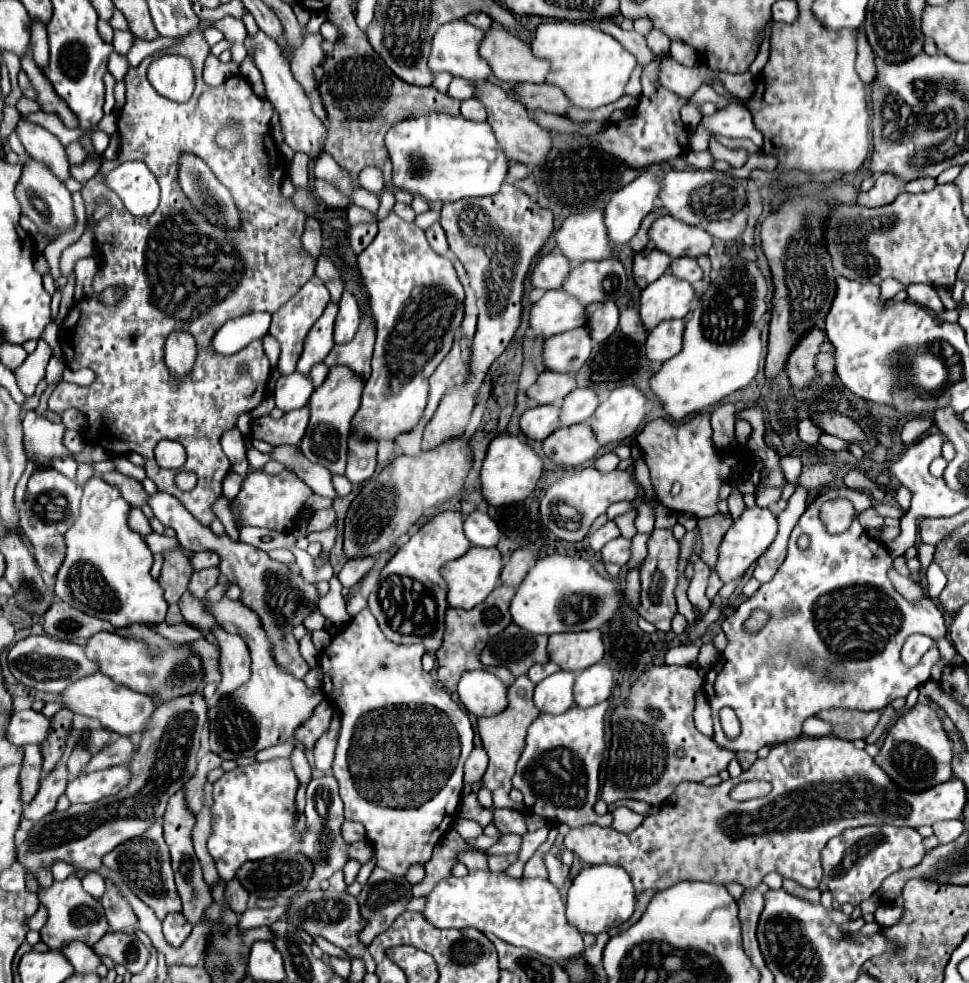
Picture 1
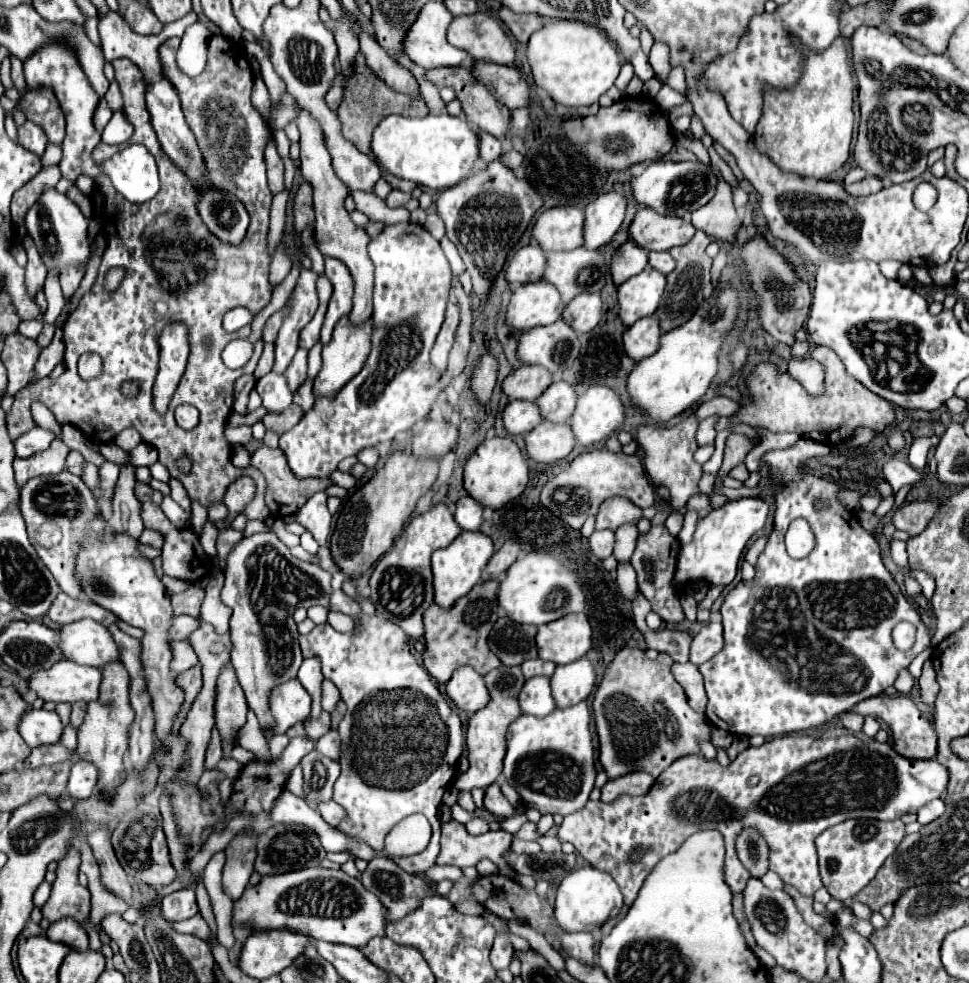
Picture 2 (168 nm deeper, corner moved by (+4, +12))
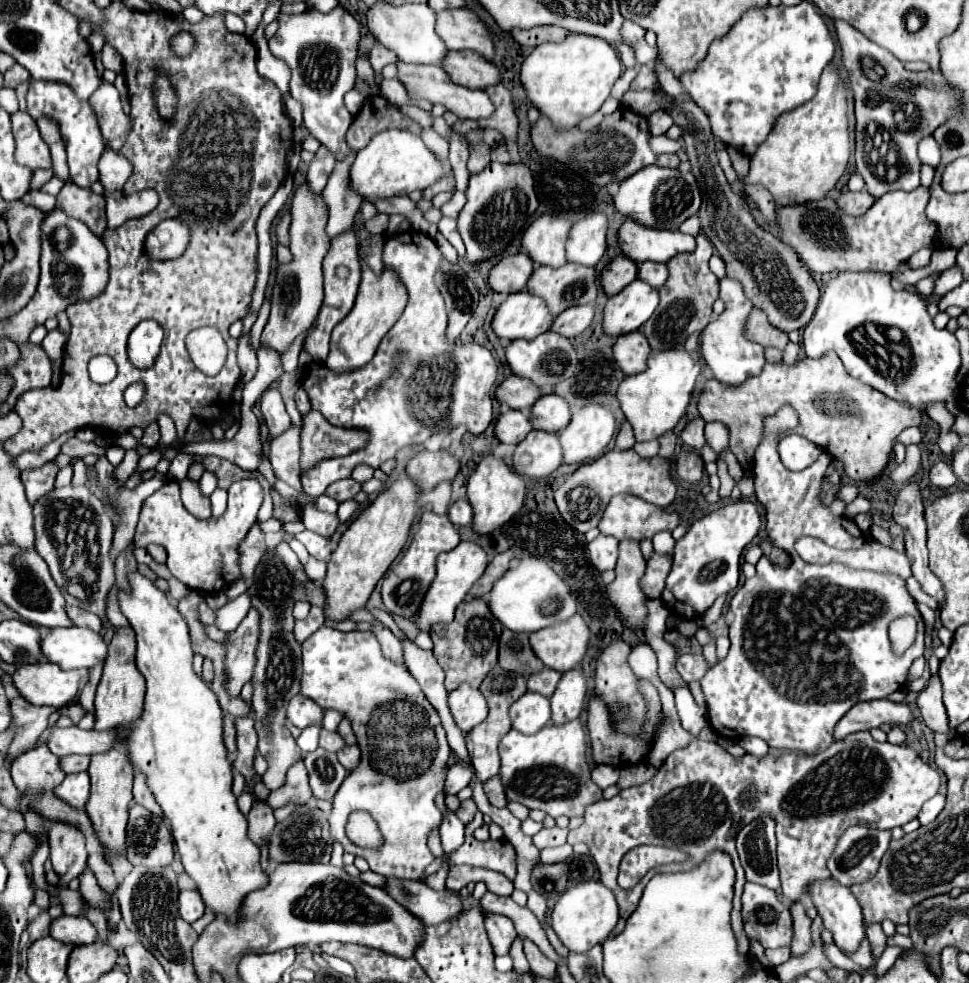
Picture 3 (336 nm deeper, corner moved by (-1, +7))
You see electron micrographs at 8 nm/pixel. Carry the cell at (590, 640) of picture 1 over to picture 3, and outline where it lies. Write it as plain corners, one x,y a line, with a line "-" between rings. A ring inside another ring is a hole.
580,614
562,620
550,628
530,634
530,646
546,668
568,672
576,668
588,648
590,630

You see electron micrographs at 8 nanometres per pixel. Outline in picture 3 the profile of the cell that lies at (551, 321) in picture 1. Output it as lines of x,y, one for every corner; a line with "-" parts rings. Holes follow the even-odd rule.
516,292
498,306
492,318
492,330
500,340
532,340
550,330
552,320
554,316
542,298
530,292

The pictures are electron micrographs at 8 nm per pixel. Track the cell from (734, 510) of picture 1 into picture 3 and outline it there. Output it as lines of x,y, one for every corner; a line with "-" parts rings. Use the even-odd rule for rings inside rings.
828,352
820,360
802,358
792,366
766,364
760,376
754,376
740,386
708,380
700,392
698,412
706,422
718,420
728,426
730,450
742,466
750,466
756,444
762,440
762,418
776,414
786,402
790,402
800,416
800,426
794,432
820,444
844,466
844,472
852,482
870,484
878,480
888,466
896,436
904,428
922,422
920,408
902,406
872,386
854,380
834,352

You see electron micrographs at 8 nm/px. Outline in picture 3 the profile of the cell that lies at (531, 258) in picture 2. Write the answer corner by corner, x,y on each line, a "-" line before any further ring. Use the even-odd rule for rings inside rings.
518,252
514,256
504,256
500,262
496,262
488,276
488,286
494,292
520,292
526,288
526,282
534,270
534,264
530,258
526,258
524,252

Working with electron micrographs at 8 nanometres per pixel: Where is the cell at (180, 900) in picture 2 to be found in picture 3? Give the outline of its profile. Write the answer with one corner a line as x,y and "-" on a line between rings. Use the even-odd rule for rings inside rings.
182,890
178,896
178,902
180,902
180,916
190,924
198,920
206,910
198,890

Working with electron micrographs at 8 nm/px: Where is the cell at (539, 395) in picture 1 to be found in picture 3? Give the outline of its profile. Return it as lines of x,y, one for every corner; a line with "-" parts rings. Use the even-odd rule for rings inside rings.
508,376
502,384
498,384
494,396
500,404
508,404
512,410
528,412
540,398
540,390
532,382
526,382
524,378

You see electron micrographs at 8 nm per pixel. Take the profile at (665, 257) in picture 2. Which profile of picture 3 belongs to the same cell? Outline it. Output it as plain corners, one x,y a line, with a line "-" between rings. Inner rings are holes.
642,262
642,264
638,264
638,278
644,280
646,284
650,284
652,288
660,288
668,278
666,264
660,264
660,262

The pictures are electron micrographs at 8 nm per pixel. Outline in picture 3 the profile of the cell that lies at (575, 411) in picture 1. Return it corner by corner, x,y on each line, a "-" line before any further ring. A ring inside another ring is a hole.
558,394
540,396
534,404
534,410
530,410
530,422
534,430
560,434
570,422
568,402

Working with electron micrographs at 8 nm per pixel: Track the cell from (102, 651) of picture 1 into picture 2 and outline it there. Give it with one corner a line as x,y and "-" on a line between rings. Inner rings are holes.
81,619
61,627
61,649
65,649
65,659
99,669
107,663
121,661
119,645
109,629
91,619

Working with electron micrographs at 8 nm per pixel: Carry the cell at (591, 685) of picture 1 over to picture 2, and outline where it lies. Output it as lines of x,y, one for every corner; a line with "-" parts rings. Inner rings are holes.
587,657
567,665
557,665
551,677
557,707
563,709
575,705
577,701
587,699
589,693
595,689
595,683
597,683
595,667

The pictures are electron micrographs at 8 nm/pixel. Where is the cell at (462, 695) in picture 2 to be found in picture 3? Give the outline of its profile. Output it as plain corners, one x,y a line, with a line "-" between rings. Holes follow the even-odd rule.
460,686
448,694
448,706
454,716
456,726
466,734
476,724
480,724
488,716
486,700
482,698
480,690
472,686

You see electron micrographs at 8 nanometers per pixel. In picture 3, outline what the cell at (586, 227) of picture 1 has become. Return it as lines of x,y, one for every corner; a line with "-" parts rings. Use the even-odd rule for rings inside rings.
540,216
522,234
522,252
542,266
566,264
566,238
572,222
560,216

